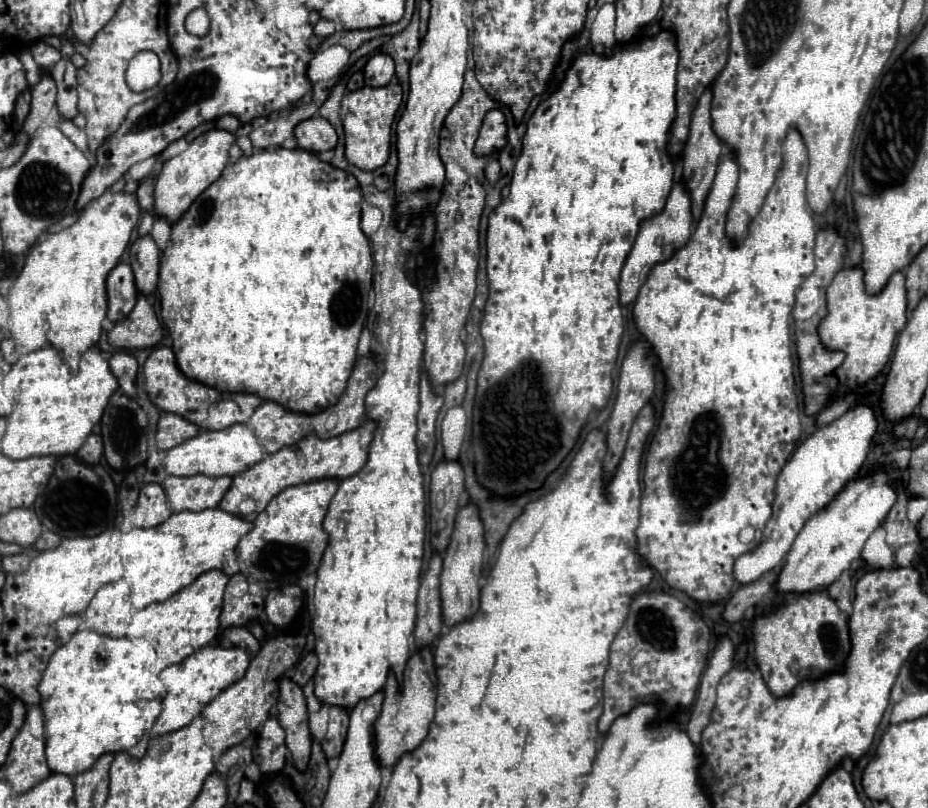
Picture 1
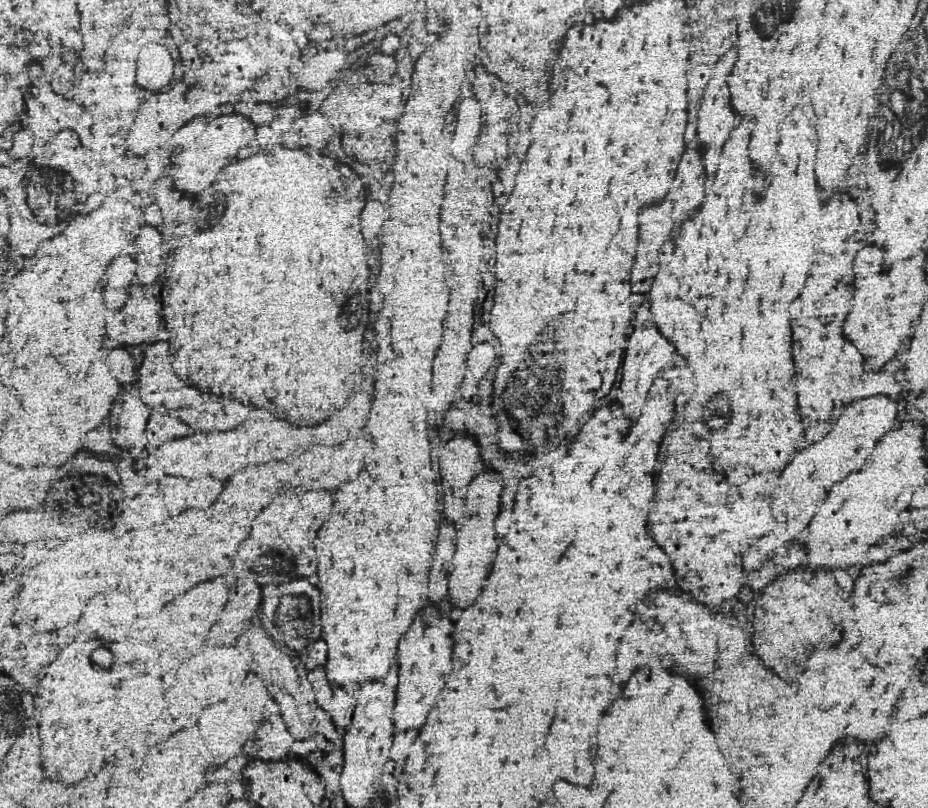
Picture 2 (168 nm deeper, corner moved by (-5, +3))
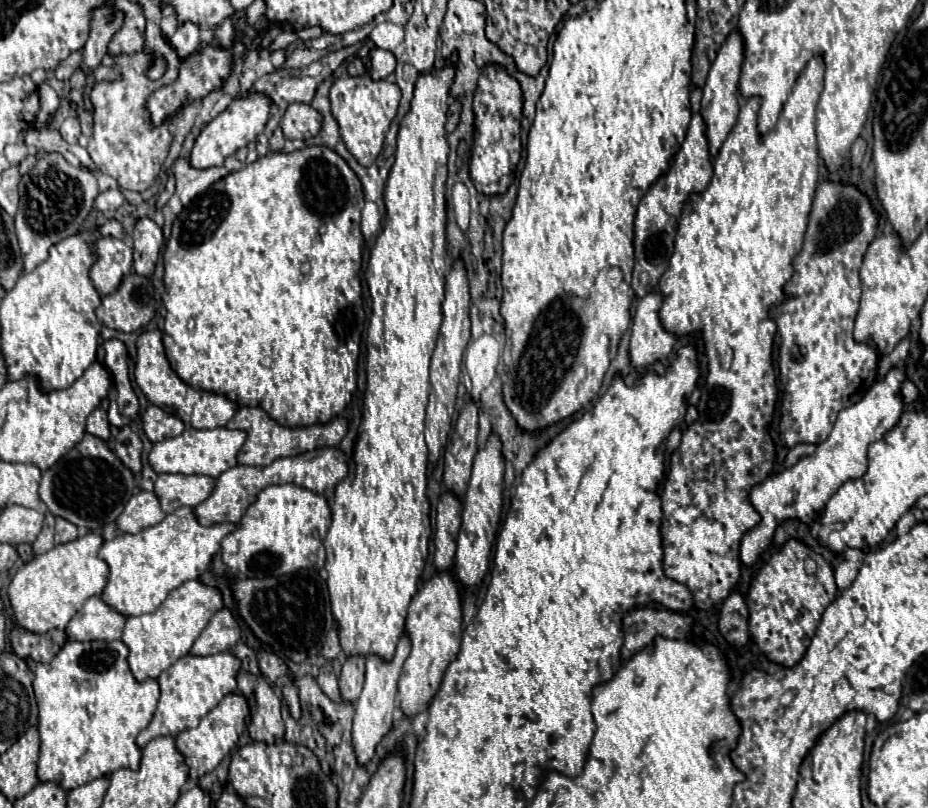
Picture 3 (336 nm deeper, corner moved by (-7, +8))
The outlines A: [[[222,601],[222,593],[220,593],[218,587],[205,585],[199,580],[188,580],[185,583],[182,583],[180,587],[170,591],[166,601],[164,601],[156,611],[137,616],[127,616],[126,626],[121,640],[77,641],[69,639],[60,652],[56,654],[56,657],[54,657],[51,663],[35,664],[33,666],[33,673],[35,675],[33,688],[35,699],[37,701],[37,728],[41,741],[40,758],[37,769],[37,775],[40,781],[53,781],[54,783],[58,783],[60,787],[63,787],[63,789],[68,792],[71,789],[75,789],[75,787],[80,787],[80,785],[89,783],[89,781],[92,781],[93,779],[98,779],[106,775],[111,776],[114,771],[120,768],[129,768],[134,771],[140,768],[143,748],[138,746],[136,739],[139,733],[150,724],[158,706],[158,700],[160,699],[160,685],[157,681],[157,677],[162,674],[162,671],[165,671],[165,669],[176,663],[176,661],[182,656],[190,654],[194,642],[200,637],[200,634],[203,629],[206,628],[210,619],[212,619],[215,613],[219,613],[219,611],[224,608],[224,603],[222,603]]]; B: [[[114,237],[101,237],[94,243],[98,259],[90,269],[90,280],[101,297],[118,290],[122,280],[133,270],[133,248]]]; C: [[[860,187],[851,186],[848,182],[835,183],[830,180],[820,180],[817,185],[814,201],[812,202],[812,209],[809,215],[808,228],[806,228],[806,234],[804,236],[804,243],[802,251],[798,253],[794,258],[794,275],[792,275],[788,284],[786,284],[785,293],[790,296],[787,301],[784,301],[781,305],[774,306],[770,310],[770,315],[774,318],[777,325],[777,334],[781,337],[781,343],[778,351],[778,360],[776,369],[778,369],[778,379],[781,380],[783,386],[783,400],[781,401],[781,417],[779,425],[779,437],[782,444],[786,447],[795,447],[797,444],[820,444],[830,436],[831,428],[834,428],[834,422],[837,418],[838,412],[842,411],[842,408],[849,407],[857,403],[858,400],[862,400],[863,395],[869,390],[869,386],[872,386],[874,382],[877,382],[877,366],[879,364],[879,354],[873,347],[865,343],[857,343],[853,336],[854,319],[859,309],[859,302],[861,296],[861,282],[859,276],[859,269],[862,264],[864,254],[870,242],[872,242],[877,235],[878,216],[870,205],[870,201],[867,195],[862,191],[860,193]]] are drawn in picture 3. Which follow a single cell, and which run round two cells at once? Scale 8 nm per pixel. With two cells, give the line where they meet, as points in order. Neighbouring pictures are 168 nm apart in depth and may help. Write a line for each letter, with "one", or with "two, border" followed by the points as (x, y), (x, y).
A: two, border (121, 639), (127, 646), (127, 663), (133, 676), (137, 680), (148, 677), (156, 679)
B: one
C: one

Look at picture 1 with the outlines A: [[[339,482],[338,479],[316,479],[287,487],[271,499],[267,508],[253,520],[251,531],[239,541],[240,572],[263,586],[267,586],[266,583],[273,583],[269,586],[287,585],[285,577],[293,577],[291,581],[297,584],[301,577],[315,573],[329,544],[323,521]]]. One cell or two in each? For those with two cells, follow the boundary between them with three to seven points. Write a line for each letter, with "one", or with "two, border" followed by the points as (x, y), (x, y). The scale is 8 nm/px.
A: one

